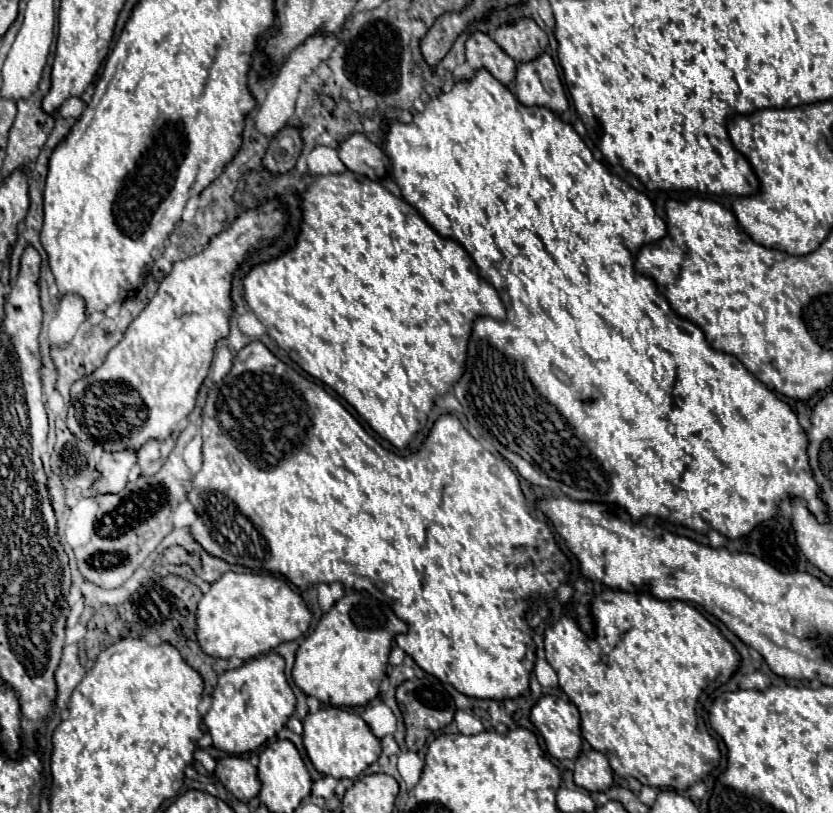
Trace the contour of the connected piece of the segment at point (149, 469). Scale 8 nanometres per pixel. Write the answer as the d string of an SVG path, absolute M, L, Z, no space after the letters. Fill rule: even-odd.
M155 439L147 441L137 451L137 465L141 469L141 475L153 475L153 473L157 473L161 469L161 465L165 463L167 455L171 453L171 449L173 449L171 441L165 441L165 443L155 441Z

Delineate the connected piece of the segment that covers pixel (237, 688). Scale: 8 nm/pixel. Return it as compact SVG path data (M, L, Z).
M267 653L245 661L239 669L225 671L217 679L211 709L203 715L203 723L213 739L213 747L241 755L255 751L275 737L295 711L295 695L285 679L285 661L277 653Z

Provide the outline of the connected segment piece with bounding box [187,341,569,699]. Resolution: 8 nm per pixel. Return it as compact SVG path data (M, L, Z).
M251 341L241 351L237 351L231 371L223 377L219 385L215 385L209 391L203 409L201 435L203 435L203 467L199 473L193 475L191 489L187 493L189 503L197 509L197 521L189 527L189 533L209 555L219 557L231 565L243 565L247 569L281 573L301 591L323 581L325 583L339 581L343 587L367 591L375 597L375 587L377 587L383 599L391 605L393 613L399 619L403 619L409 627L405 635L395 635L395 643L409 657L413 657L413 661L423 671L435 675L443 683L453 685L459 693L467 697L511 699L523 695L529 689L529 673L535 661L535 643L533 643L533 631L527 627L527 619L531 617L527 599L535 591L541 593L553 591L561 583L565 583L569 565L561 549L555 545L553 533L545 523L545 519L537 519L531 507L525 503L523 491L519 487L519 479L511 471L511 467L503 459L497 459L493 453L483 449L481 443L467 433L467 429L461 425L461 421L455 415L449 413L441 415L433 423L419 451L401 457L393 451L383 449L369 433L365 433L359 421L323 387L305 379L289 365L279 361L261 341Z

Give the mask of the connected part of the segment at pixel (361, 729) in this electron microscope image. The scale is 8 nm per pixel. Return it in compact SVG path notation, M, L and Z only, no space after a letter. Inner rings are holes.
M321 707L315 713L307 713L303 719L303 747L315 769L335 779L355 779L381 755L381 743L371 733L367 723L359 715L339 707Z

